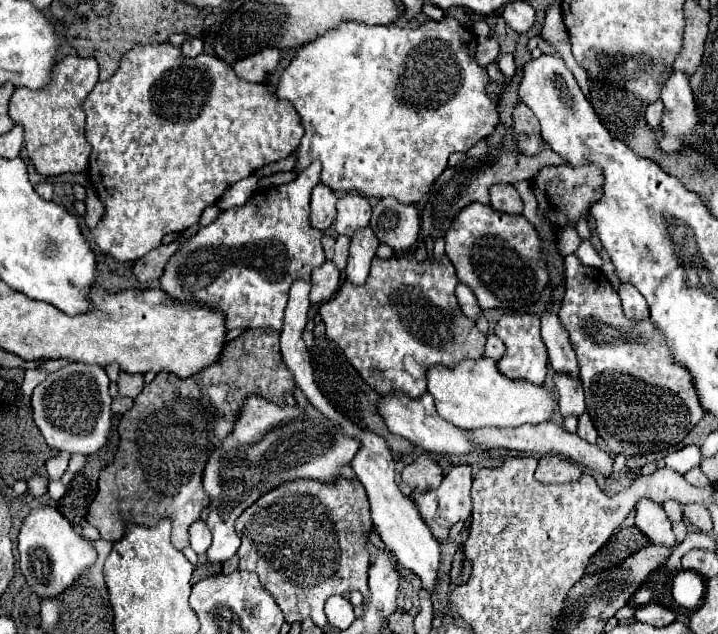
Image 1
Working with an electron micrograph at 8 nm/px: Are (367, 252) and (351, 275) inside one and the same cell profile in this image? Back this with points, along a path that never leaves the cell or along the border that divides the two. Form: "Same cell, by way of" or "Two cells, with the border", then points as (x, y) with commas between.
Same cell, by way of (359, 265)

